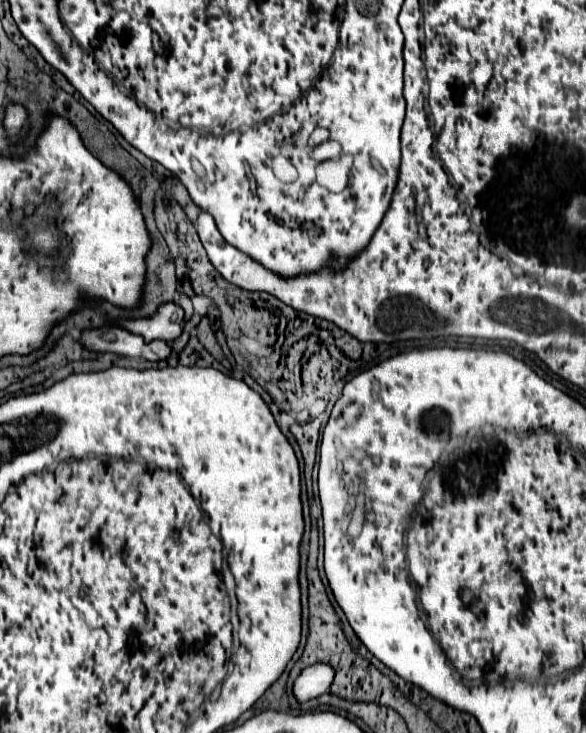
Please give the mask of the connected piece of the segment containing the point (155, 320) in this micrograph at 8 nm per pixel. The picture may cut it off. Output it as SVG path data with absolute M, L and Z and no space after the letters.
M168 302L168 304L162 304L152 318L124 320L120 324L122 328L144 336L146 342L152 342L152 340L174 342L182 334L182 328L184 328L184 310Z

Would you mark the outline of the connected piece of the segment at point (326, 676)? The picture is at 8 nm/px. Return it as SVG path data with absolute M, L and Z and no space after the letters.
M314 664L302 670L294 684L294 696L298 702L306 702L310 698L316 698L330 690L330 684L334 680L334 668L330 664Z

